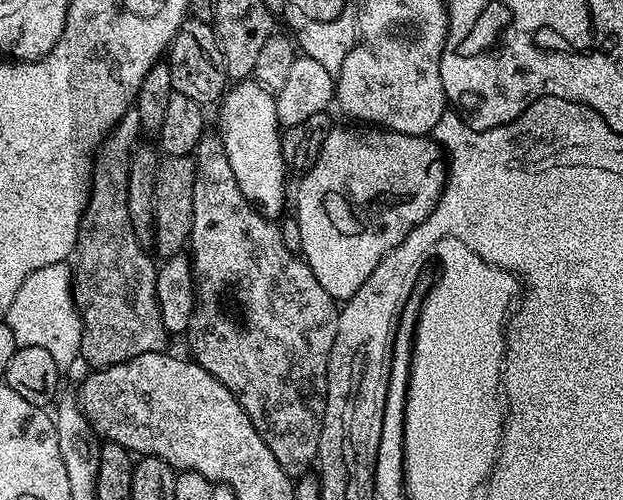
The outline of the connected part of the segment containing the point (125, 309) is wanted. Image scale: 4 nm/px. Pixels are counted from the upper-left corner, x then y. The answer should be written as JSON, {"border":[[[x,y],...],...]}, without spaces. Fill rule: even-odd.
{"border":[[[132,108],[125,114],[114,129],[107,134],[105,140],[98,148],[97,154],[94,156],[94,175],[92,176],[92,186],[90,188],[90,199],[86,205],[86,211],[82,214],[82,219],[78,225],[78,243],[74,245],[74,253],[72,255],[72,273],[74,275],[74,305],[78,308],[78,315],[82,321],[82,352],[81,357],[87,358],[91,362],[91,367],[101,368],[104,366],[115,366],[121,362],[132,360],[136,356],[144,356],[148,352],[162,352],[167,349],[166,339],[168,333],[164,324],[161,322],[160,308],[156,300],[156,262],[146,255],[147,251],[138,242],[136,232],[132,228],[132,220],[128,216],[128,176],[130,175],[130,152],[135,146],[139,145],[140,138],[138,134],[143,133],[142,125],[140,124],[140,116],[137,109]]]}

